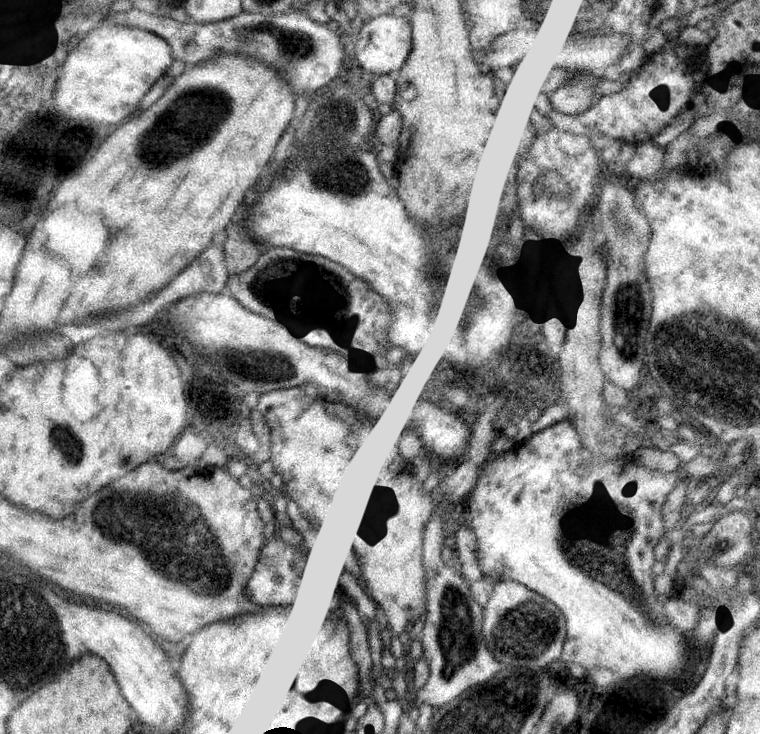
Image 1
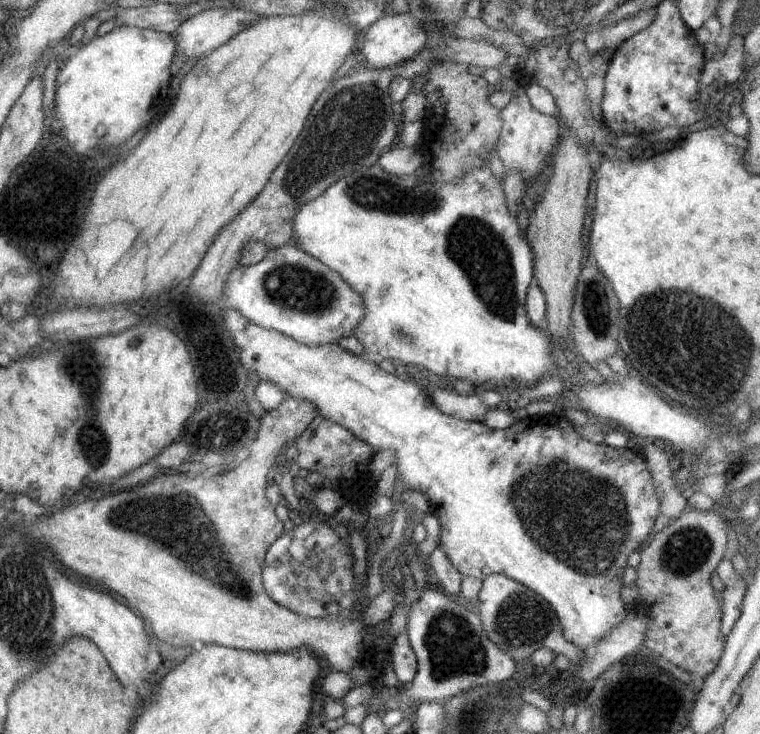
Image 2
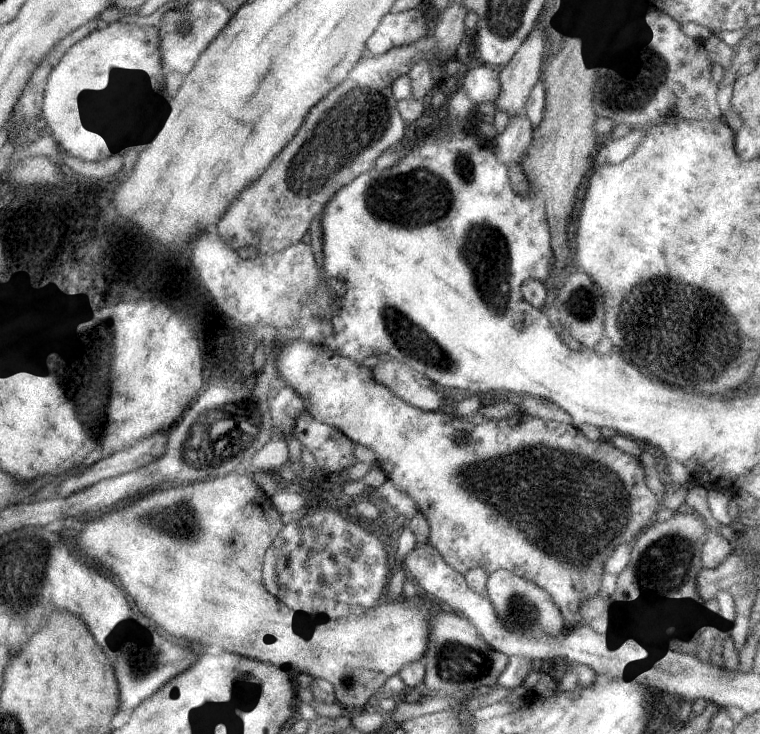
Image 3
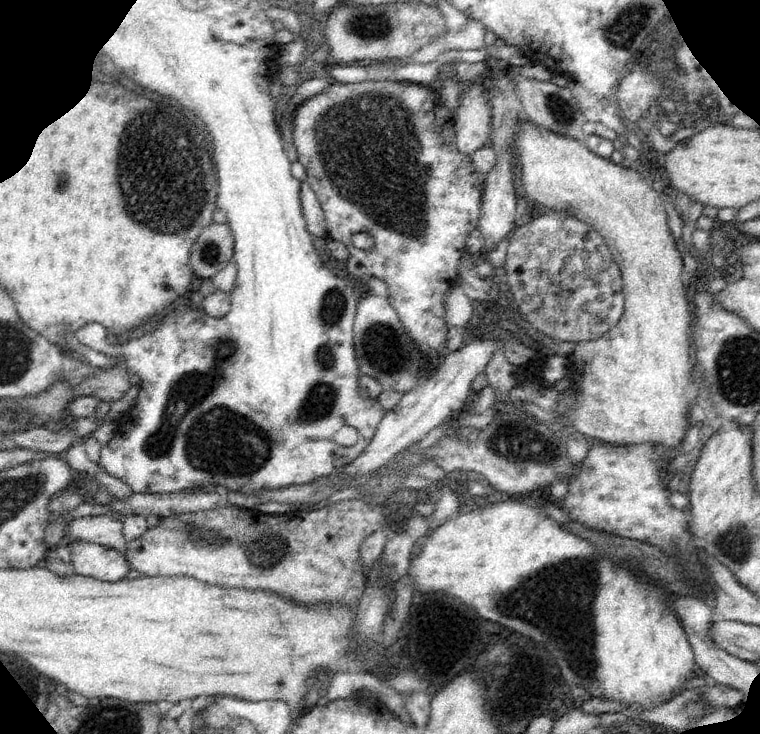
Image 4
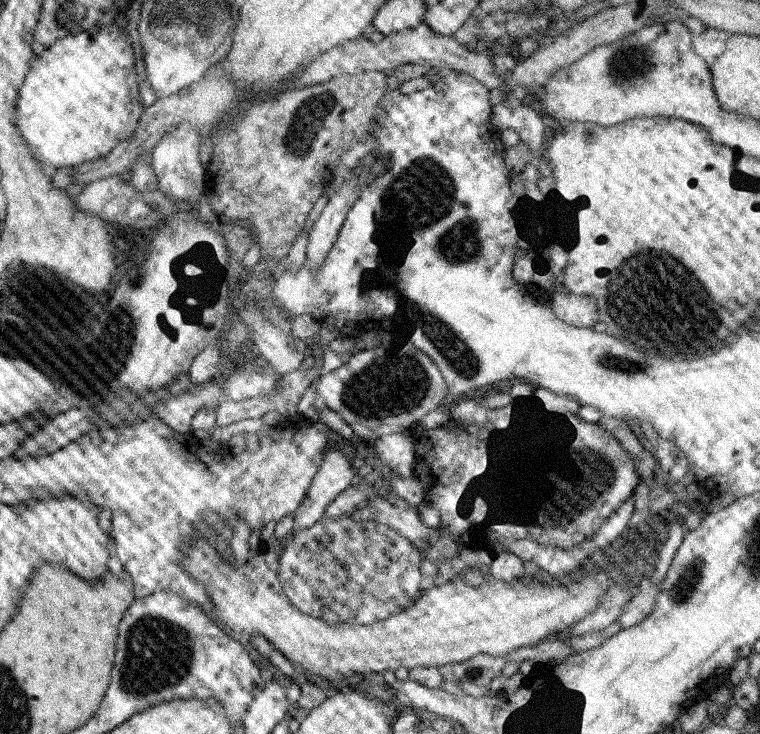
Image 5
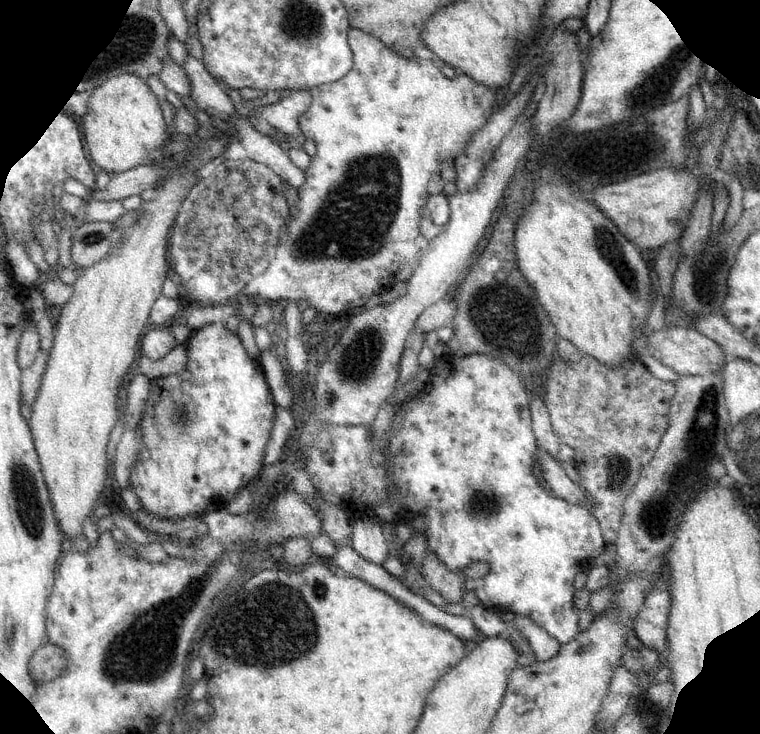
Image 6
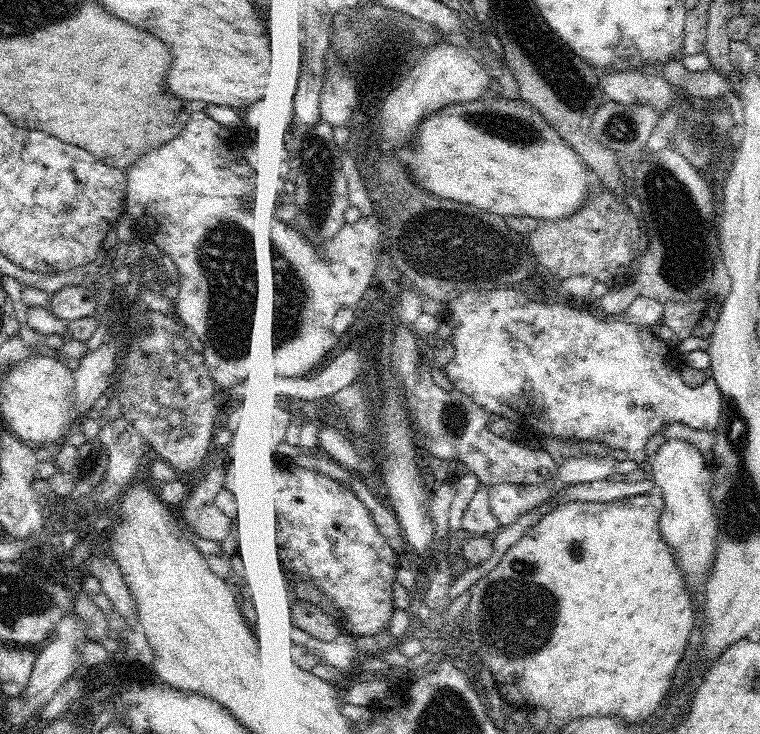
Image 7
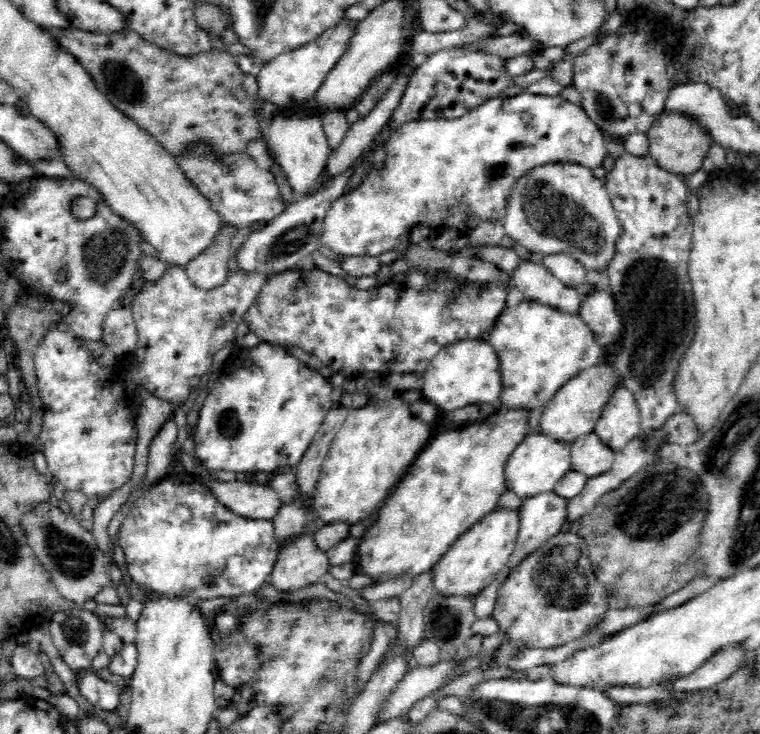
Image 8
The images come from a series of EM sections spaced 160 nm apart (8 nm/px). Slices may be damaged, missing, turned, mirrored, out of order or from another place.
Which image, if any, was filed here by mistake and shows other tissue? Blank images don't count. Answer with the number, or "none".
8

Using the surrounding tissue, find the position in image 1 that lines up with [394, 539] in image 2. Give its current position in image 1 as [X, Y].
[406, 544]

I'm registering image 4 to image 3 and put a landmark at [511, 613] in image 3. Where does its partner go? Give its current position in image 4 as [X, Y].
[493, 112]

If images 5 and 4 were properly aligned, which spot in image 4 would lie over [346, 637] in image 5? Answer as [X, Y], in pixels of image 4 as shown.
[614, 227]

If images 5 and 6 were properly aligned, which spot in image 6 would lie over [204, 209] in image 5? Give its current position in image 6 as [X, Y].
[614, 332]

